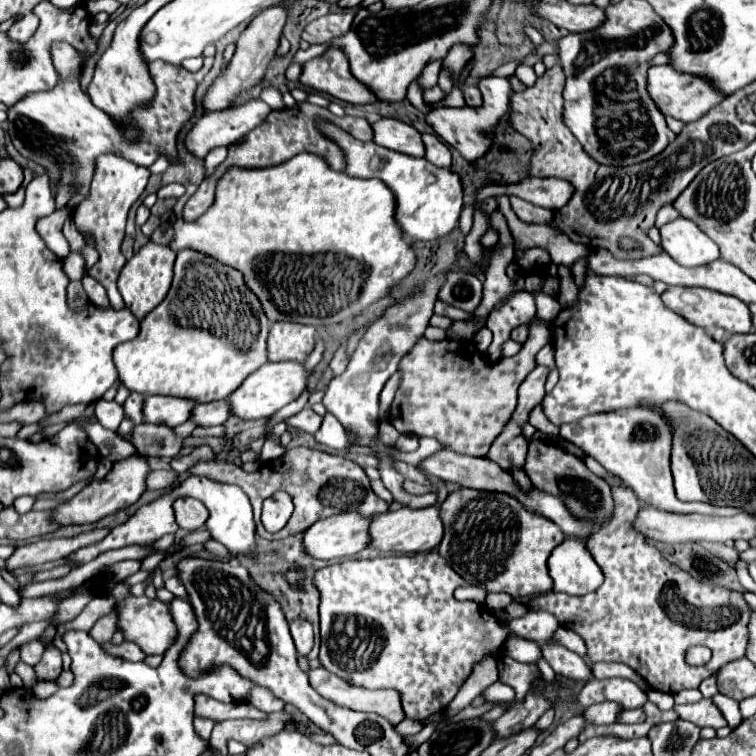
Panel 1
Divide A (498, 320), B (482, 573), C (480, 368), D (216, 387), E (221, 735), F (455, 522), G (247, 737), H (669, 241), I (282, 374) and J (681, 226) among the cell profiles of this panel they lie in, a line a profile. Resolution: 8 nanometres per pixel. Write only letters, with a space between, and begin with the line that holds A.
A
B F
C
D
E G
H J
I

